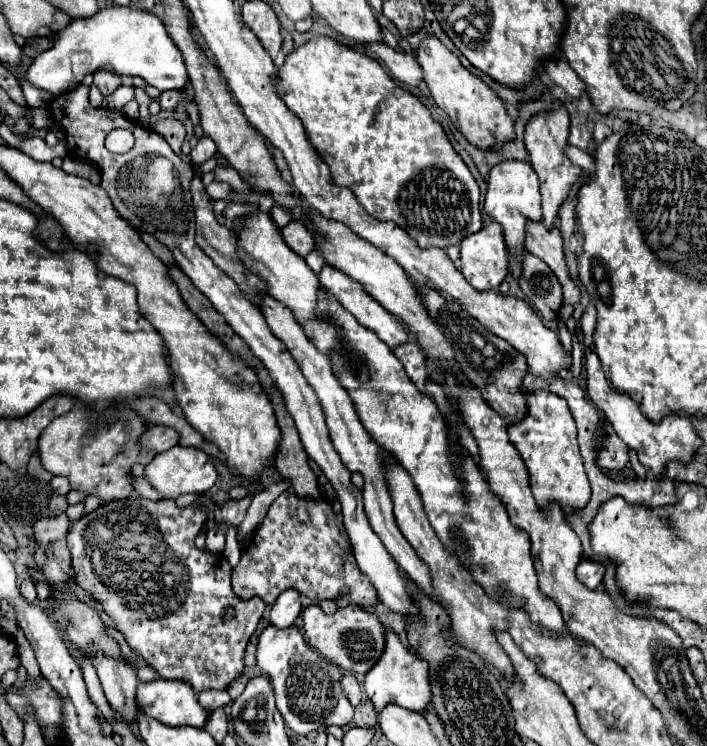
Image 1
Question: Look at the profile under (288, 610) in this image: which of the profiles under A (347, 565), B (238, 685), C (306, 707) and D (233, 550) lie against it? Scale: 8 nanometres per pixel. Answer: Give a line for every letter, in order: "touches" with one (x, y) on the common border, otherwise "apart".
A: touches (284, 591)
B: apart
C: touches (282, 627)
D: apart

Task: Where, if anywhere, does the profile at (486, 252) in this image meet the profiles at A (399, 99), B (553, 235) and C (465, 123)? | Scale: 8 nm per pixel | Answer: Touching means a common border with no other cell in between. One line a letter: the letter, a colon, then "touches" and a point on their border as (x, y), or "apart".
A: touches (471, 234)
B: apart
C: apart

